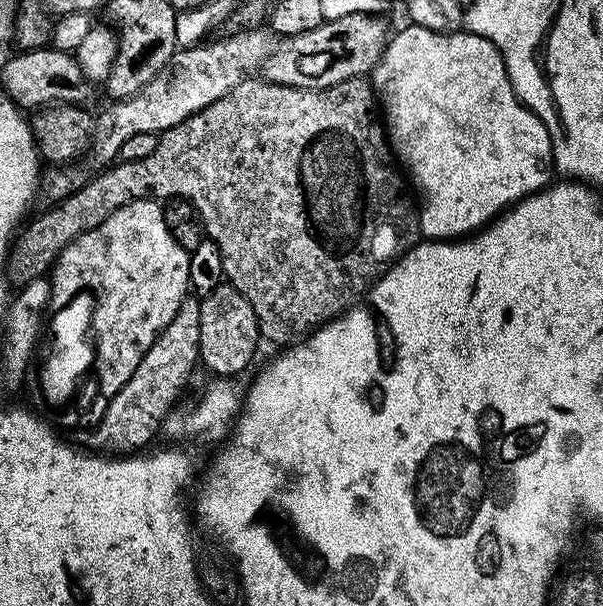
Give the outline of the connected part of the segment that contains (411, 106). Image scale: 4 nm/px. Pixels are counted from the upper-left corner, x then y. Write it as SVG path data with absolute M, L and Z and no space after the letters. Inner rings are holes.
M406 26L403 32L398 32L389 37L384 54L380 62L374 67L372 83L376 93L376 100L381 105L380 112L384 117L384 127L390 142L393 155L397 163L410 171L409 179L419 184L417 195L420 197L418 214L418 231L428 240L449 240L457 242L475 232L481 232L487 224L497 220L507 208L514 207L519 200L533 192L540 192L555 179L554 151L552 138L540 118L532 114L518 99L516 90L508 78L508 70L504 66L504 58L498 53L498 47L488 42L484 37L477 36L474 32L459 30L448 34L436 34L432 30Z

